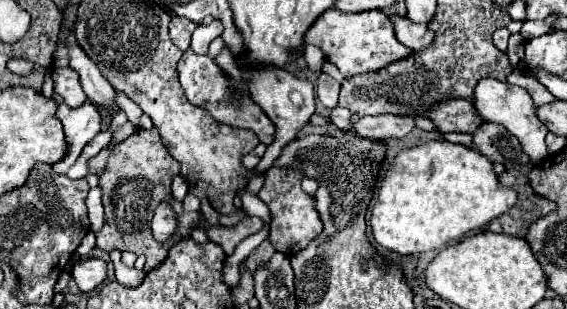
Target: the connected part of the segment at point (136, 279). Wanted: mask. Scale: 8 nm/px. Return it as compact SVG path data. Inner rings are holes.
M115 249L109 253L110 260L114 265L116 280L129 288L135 288L141 285L146 277L144 270L129 268L124 266L121 261L121 251Z

